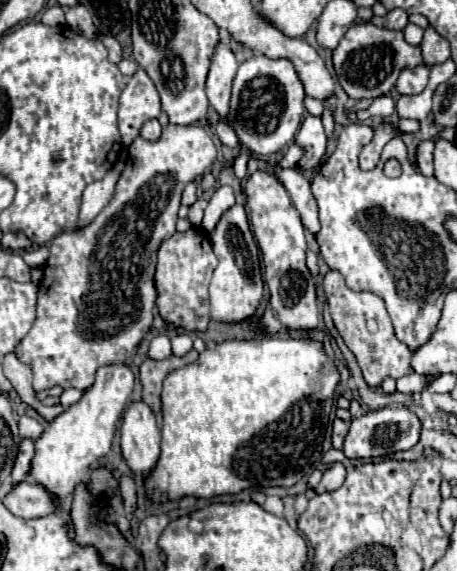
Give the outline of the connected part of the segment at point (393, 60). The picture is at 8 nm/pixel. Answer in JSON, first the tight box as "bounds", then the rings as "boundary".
{"bounds":[332,22,422,100],"boundary":[[[354,22],[332,52],[332,62],[344,92],[350,98],[360,100],[388,94],[404,68],[416,68],[422,64],[422,54],[420,46],[408,44],[398,30],[378,28],[372,22]]]}

